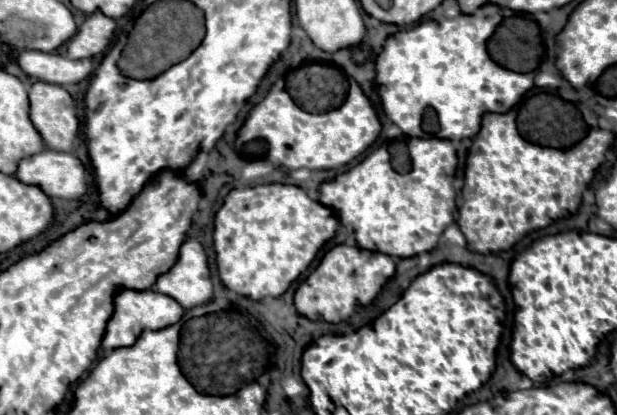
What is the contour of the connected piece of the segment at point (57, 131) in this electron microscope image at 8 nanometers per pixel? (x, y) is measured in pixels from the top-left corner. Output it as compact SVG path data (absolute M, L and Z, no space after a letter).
M35 82L29 90L31 120L47 148L71 152L79 132L79 118L71 94L63 86Z

